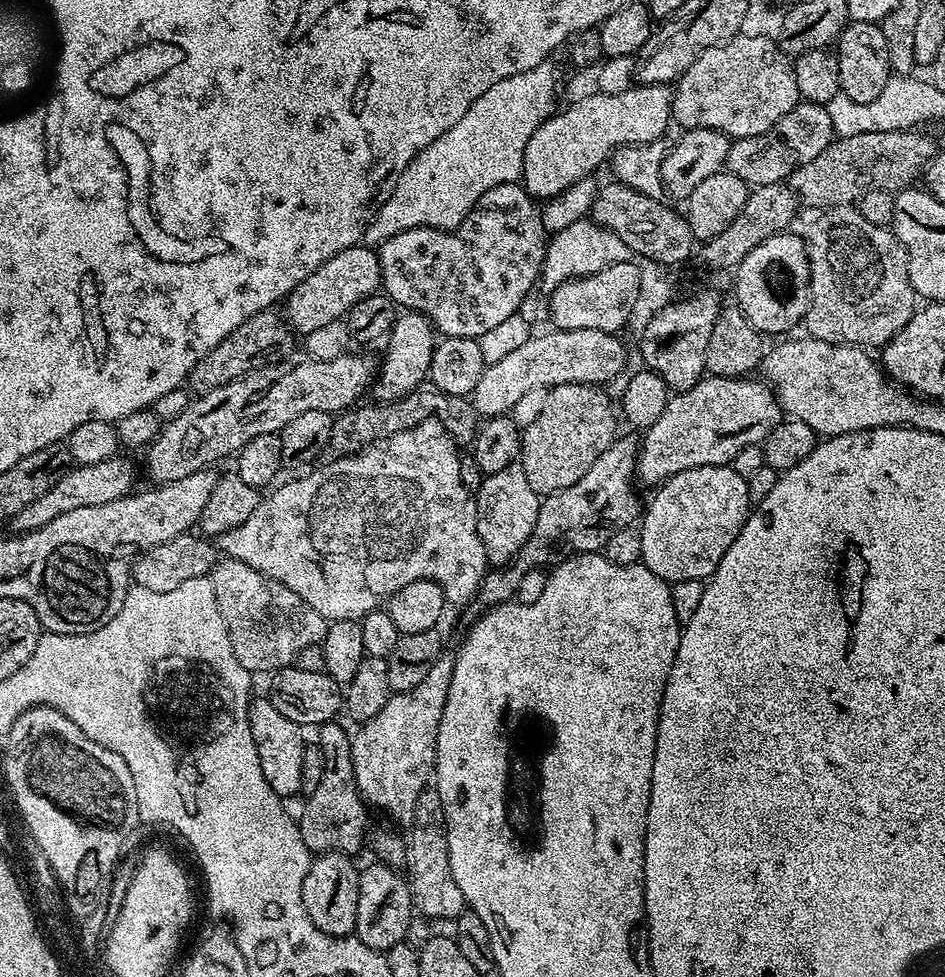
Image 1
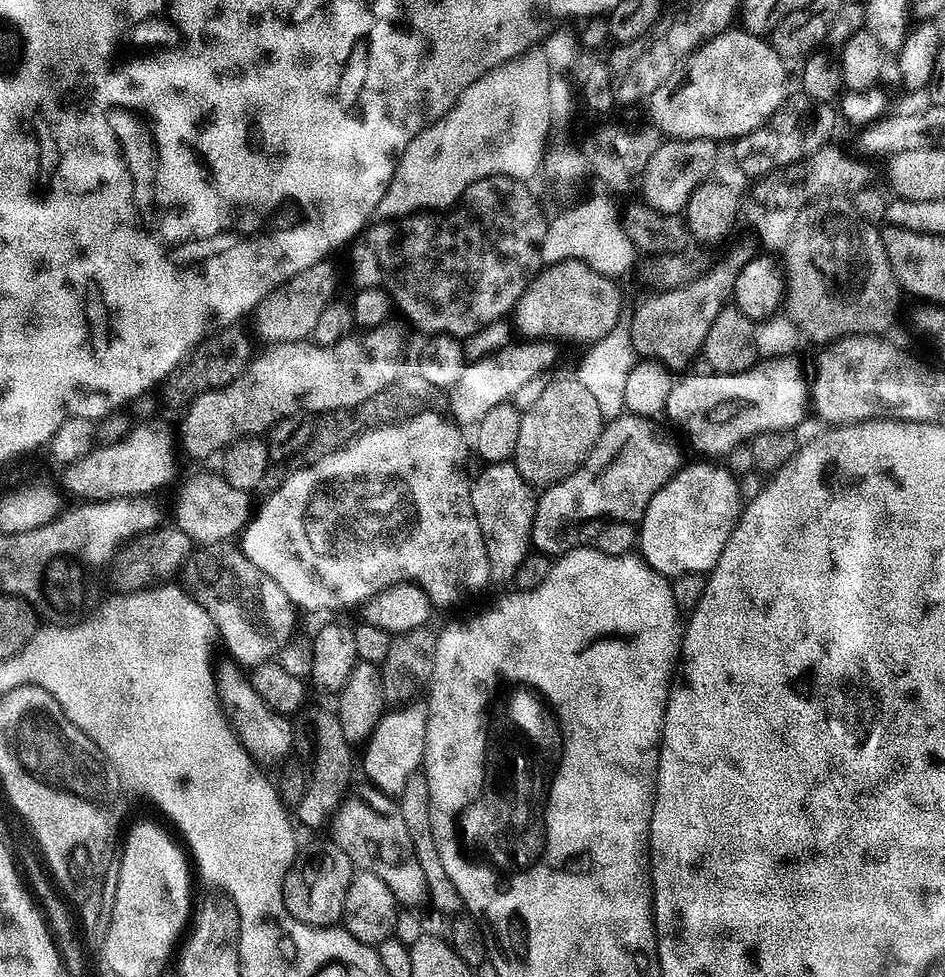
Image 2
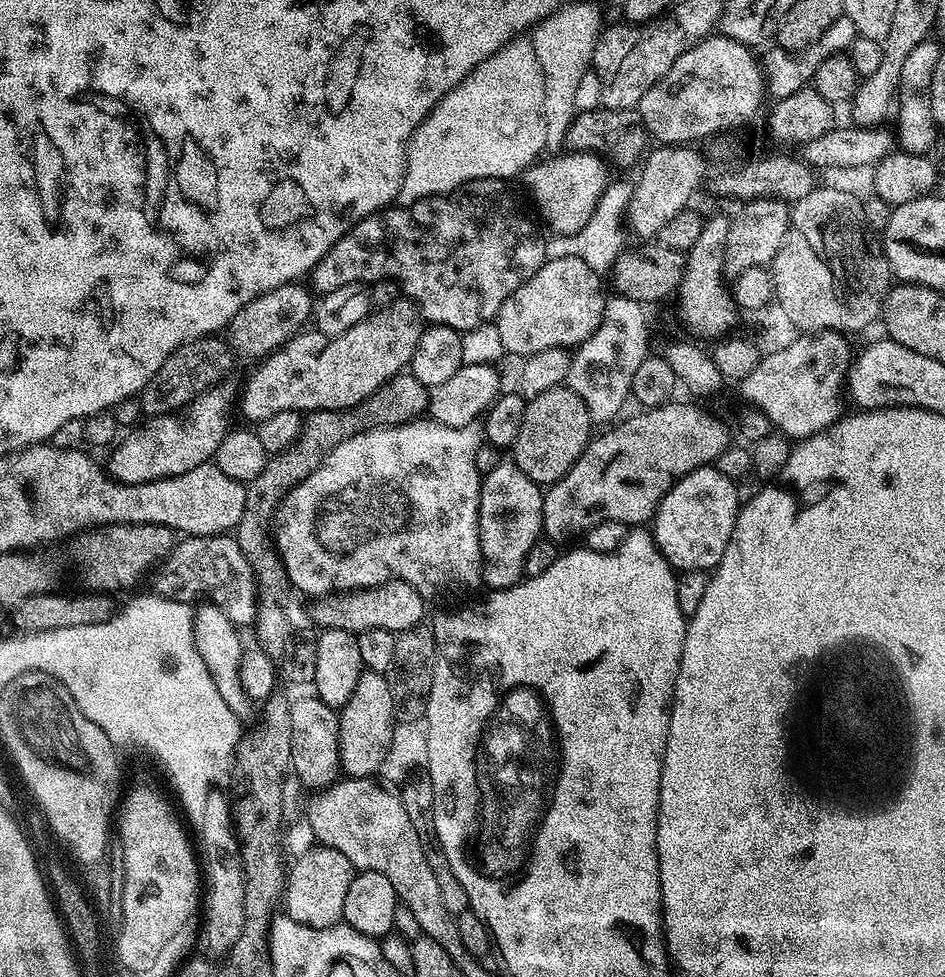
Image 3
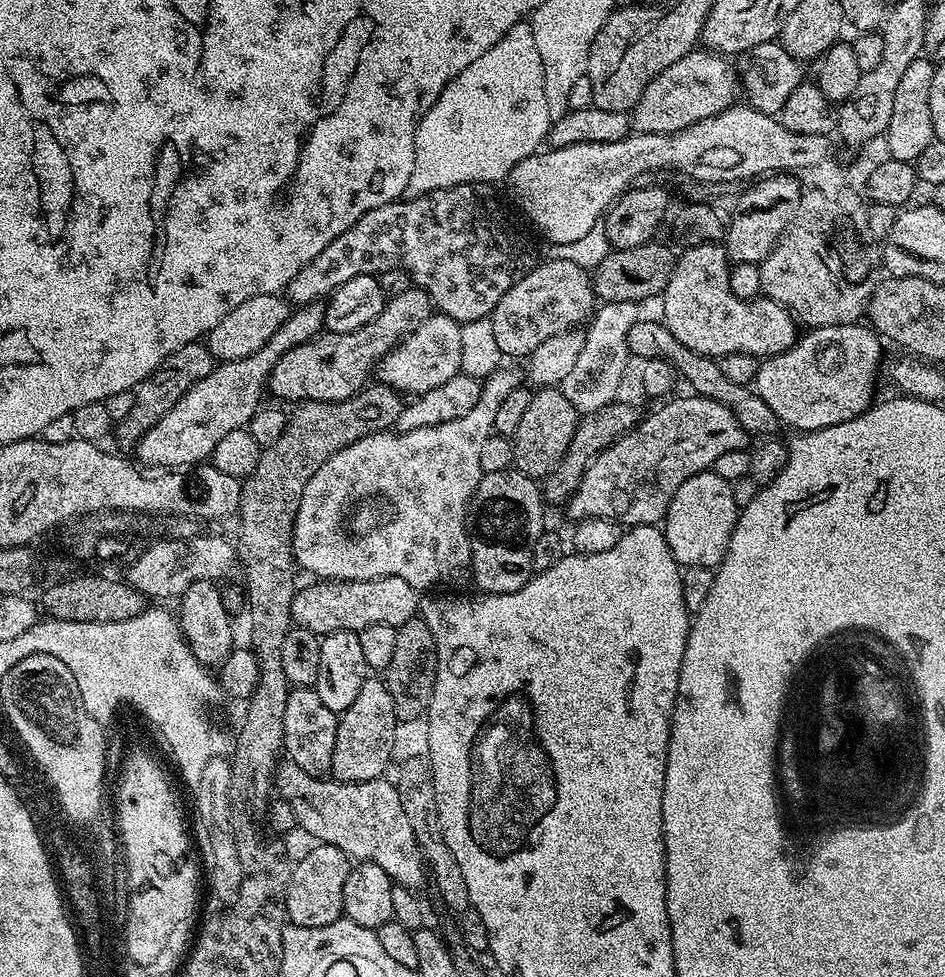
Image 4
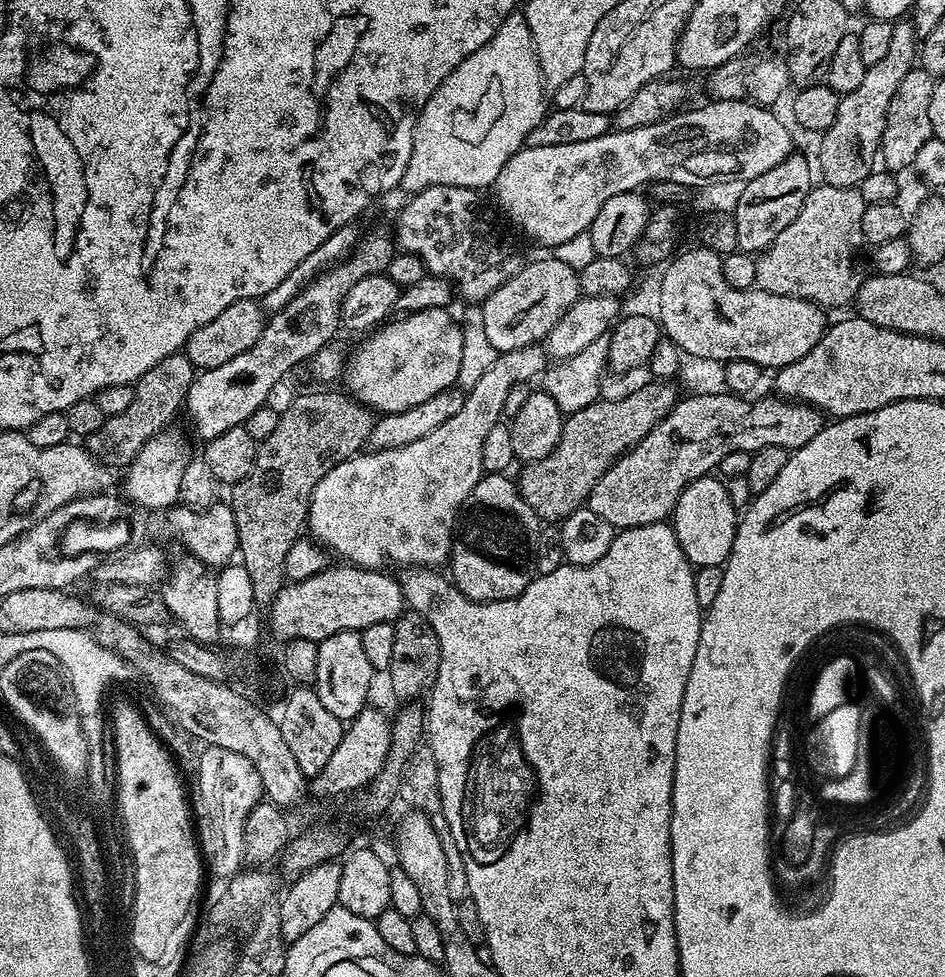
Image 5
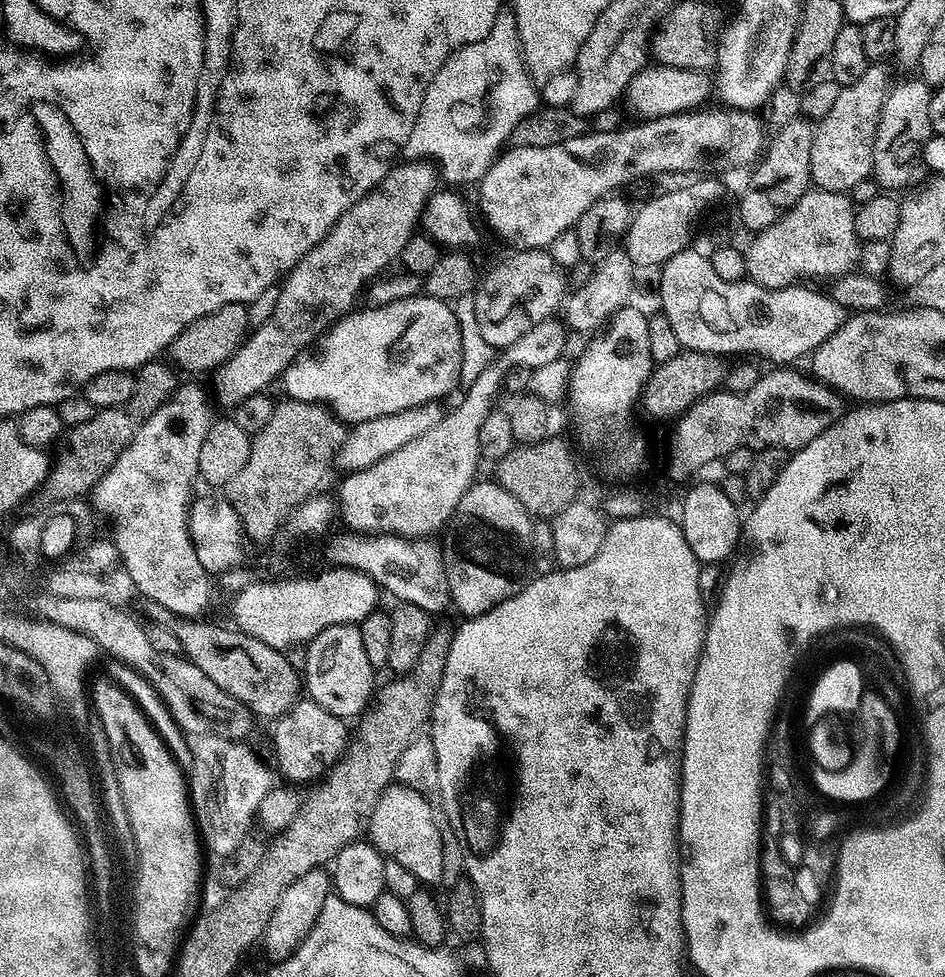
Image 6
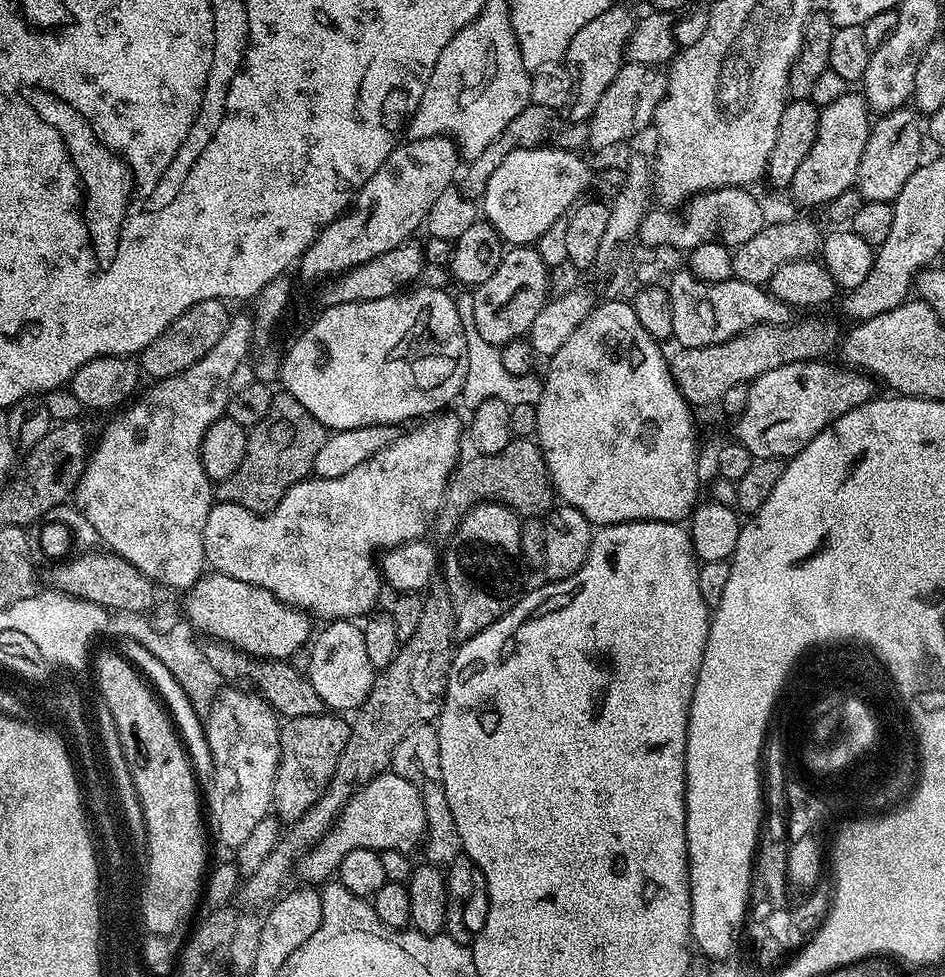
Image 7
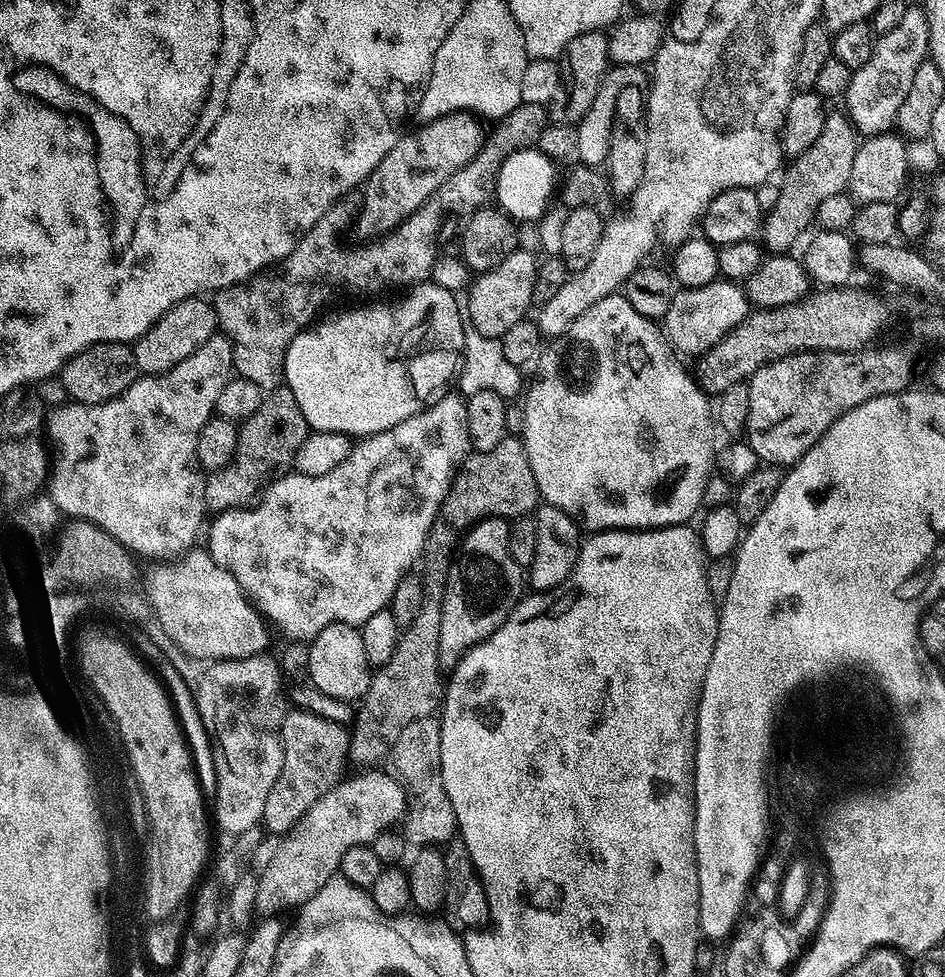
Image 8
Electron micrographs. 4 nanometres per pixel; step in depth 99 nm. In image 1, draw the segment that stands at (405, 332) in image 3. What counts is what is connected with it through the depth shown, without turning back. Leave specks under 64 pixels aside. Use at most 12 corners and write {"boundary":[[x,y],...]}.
{"boundary":[[285,356],[197,395],[146,449],[153,485],[355,405],[378,360]]}

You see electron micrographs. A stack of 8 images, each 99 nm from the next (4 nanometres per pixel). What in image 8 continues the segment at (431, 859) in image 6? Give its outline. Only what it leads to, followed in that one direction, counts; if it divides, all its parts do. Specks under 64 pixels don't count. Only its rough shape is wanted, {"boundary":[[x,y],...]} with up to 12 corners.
{"boundary":[[391,771],[322,794],[258,876],[256,912],[299,910],[350,846],[403,817]]}

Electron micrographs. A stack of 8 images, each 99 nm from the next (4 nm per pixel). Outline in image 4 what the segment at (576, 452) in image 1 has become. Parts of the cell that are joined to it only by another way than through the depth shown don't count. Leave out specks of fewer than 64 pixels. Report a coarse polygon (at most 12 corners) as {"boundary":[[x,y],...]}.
{"boundary":[[559,387],[533,391],[510,437],[513,465],[543,478],[560,465],[578,413]]}

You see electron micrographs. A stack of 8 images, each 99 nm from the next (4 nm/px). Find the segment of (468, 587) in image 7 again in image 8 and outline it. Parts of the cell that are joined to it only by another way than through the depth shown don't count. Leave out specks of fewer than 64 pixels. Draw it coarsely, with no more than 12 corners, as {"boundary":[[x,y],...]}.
{"boundary":[[507,519],[473,524],[453,555],[438,638],[451,670],[508,621],[526,572]]}

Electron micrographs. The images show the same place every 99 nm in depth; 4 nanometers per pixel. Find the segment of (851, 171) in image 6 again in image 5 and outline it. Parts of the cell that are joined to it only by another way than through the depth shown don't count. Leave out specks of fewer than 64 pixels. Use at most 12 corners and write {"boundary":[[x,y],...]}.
{"boundary":[[901,18],[819,137],[823,183],[856,188],[877,163],[894,90],[918,60]]}

